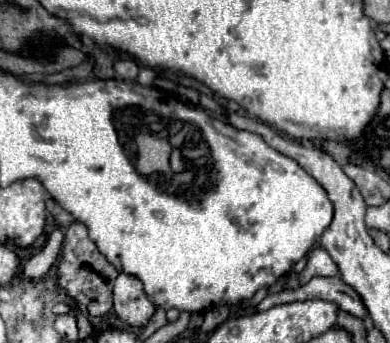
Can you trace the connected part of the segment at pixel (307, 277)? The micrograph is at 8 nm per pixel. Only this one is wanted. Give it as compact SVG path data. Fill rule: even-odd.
M313 249L307 257L307 265L305 269L301 271L299 275L299 281L301 285L309 283L313 277L337 277L339 275L339 269L337 265L333 263L333 259L329 257L329 253L325 249Z

